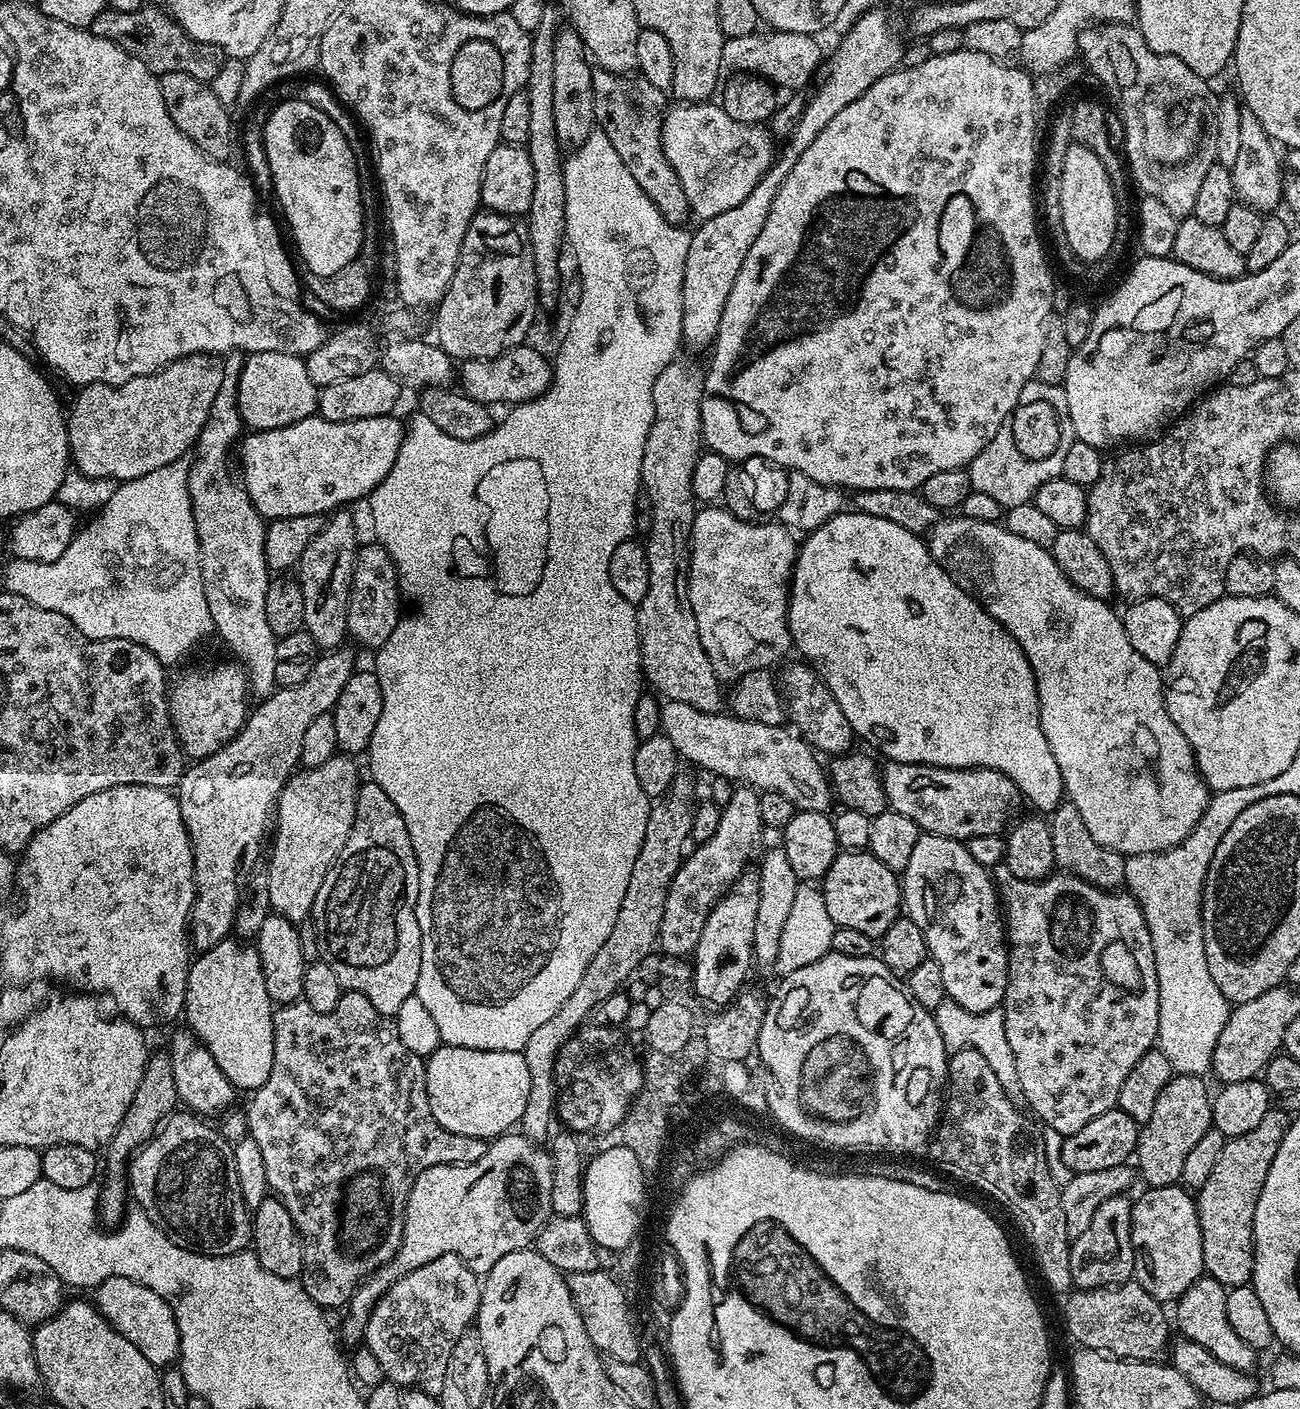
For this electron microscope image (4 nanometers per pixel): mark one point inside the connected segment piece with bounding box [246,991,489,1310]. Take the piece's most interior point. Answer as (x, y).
(344, 1123)

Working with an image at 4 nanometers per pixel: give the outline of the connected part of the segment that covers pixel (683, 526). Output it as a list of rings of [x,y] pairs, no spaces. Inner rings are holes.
[[[677,358],[666,366],[666,370],[662,370],[662,374],[658,374],[654,382],[654,422],[646,438],[640,471],[640,483],[646,489],[646,500],[648,496],[648,504],[652,507],[652,521],[648,524],[648,540],[646,539],[650,586],[646,590],[646,598],[642,598],[636,609],[636,621],[640,635],[643,679],[647,683],[649,680],[664,700],[686,702],[703,712],[719,713],[722,681],[716,675],[706,650],[702,650],[702,642],[698,638],[698,622],[694,622],[694,610],[690,610],[688,597],[688,554],[692,543],[692,523],[698,511],[698,501],[692,492],[692,479],[694,466],[702,451],[700,397],[704,391],[705,375],[705,369],[701,365],[699,368],[692,360]]]

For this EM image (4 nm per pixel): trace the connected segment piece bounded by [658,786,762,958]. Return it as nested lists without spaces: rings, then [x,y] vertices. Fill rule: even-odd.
[[[751,786],[735,789],[728,805],[720,809],[718,830],[706,842],[696,844],[685,855],[684,863],[674,874],[666,894],[666,906],[662,910],[658,948],[666,956],[691,957],[698,946],[702,926],[710,910],[733,882],[749,867],[757,855],[756,843],[760,840],[760,792]]]

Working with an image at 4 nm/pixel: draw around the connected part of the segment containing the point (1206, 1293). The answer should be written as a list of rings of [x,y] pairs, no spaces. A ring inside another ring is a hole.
[[[1205,1274],[1194,1281],[1190,1288],[1180,1295],[1179,1300],[1175,1301],[1176,1320],[1184,1331],[1181,1332],[1183,1339],[1198,1342],[1198,1346],[1210,1350],[1210,1354],[1214,1354],[1218,1362],[1226,1362],[1226,1366],[1234,1370],[1252,1372],[1255,1369],[1258,1352],[1257,1349],[1246,1346],[1246,1342],[1242,1342],[1242,1338],[1238,1338],[1234,1330],[1230,1330],[1230,1322],[1226,1318],[1227,1297],[1224,1285]]]

